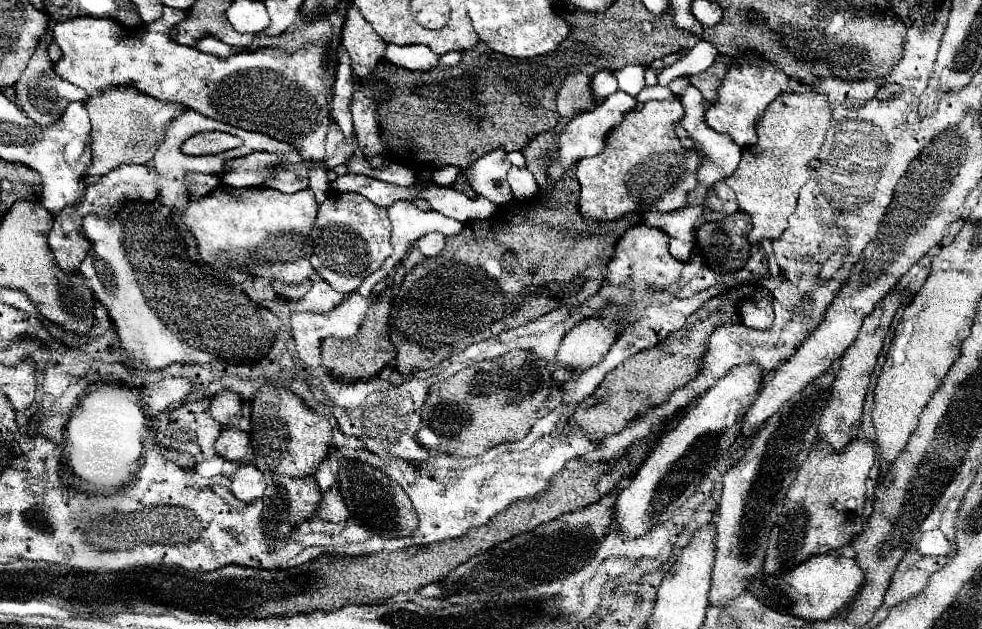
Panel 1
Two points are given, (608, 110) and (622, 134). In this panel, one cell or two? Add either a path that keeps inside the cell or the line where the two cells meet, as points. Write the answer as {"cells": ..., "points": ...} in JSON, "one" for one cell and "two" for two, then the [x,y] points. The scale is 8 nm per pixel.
{"cells":"two","points":[[576,164],[581,159],[602,153],[606,147],[608,132],[611,132],[617,125],[620,125],[626,114],[635,109]]}

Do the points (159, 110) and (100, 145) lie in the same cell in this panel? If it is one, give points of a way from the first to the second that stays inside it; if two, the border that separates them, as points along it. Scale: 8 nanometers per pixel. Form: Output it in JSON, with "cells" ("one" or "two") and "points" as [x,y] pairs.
{"cells":"one","points":[[120,109]]}

